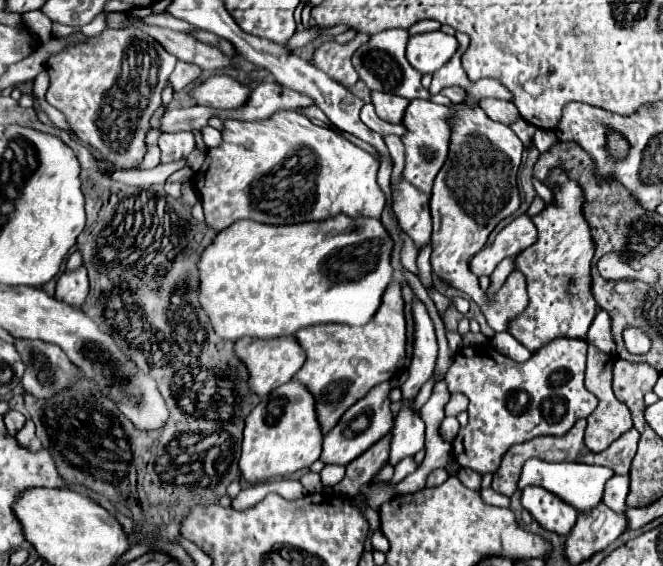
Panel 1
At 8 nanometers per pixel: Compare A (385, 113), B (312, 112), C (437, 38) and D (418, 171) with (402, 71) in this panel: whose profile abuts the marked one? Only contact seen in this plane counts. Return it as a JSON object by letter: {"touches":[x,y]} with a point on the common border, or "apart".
{"A":{"touches":[391,93]},"B":"apart","C":{"touches":[407,58]},"D":{"touches":[419,98]}}

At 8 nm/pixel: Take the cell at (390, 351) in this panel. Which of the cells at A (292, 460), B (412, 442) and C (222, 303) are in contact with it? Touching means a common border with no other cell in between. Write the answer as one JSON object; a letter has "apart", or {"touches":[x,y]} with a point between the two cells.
{"A":{"touches":[314,403]},"B":"apart","C":{"touches":[368,321]}}

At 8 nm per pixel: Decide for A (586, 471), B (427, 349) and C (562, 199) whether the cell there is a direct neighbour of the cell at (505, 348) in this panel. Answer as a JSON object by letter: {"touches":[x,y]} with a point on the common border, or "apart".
{"A":"apart","B":"apart","C":{"touches":[519,341]}}

